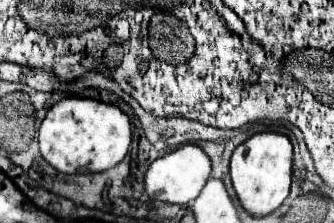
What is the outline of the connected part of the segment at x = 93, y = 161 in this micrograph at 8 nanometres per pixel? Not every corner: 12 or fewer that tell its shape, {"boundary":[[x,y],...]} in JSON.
{"boundary":[[65,98],[39,128],[59,172],[117,166],[131,124],[117,106]]}

